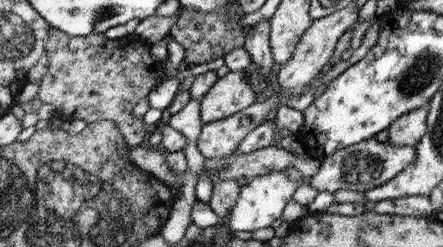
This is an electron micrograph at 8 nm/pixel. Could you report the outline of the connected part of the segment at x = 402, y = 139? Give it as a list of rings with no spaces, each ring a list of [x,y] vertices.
[[[426,106],[410,110],[408,114],[396,118],[388,127],[388,144],[394,146],[416,146],[421,136],[426,134]]]

